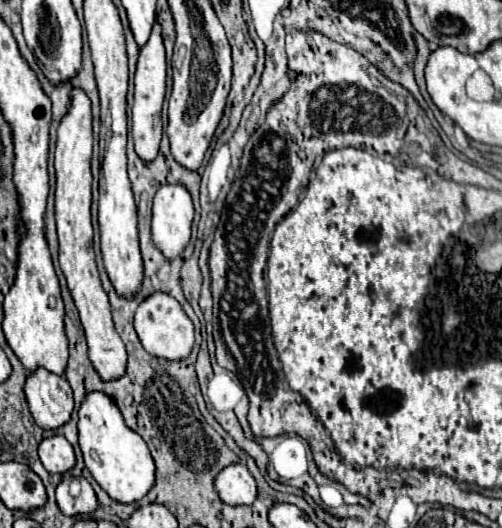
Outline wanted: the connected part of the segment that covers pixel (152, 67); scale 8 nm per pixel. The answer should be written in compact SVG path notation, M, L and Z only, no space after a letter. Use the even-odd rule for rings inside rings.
M154 23L152 35L148 43L140 49L138 67L134 75L134 105L132 105L132 135L136 153L144 163L150 163L158 157L160 151L160 139L162 139L162 103L166 93L166 57L164 57L164 45L160 35L160 25Z

